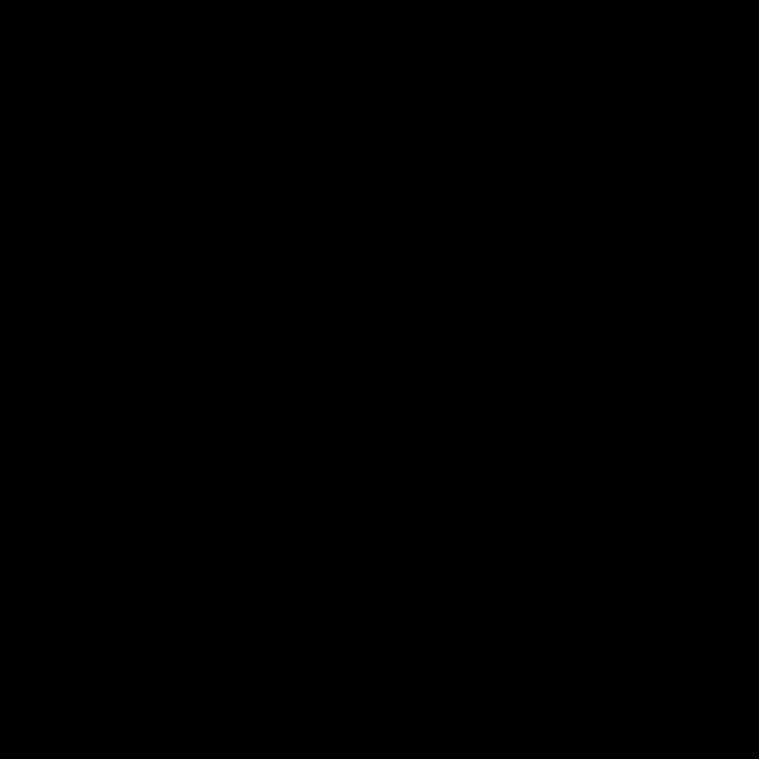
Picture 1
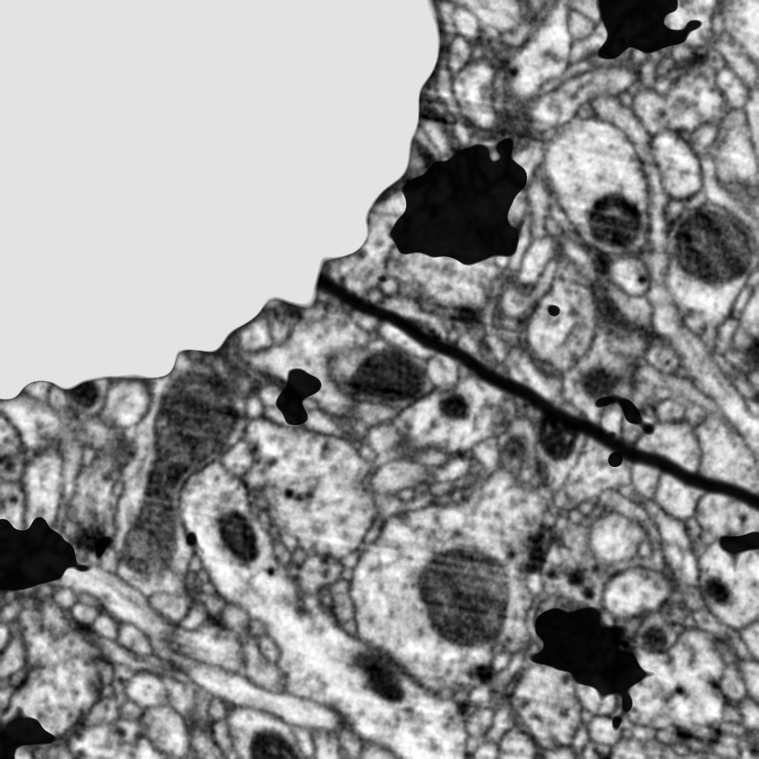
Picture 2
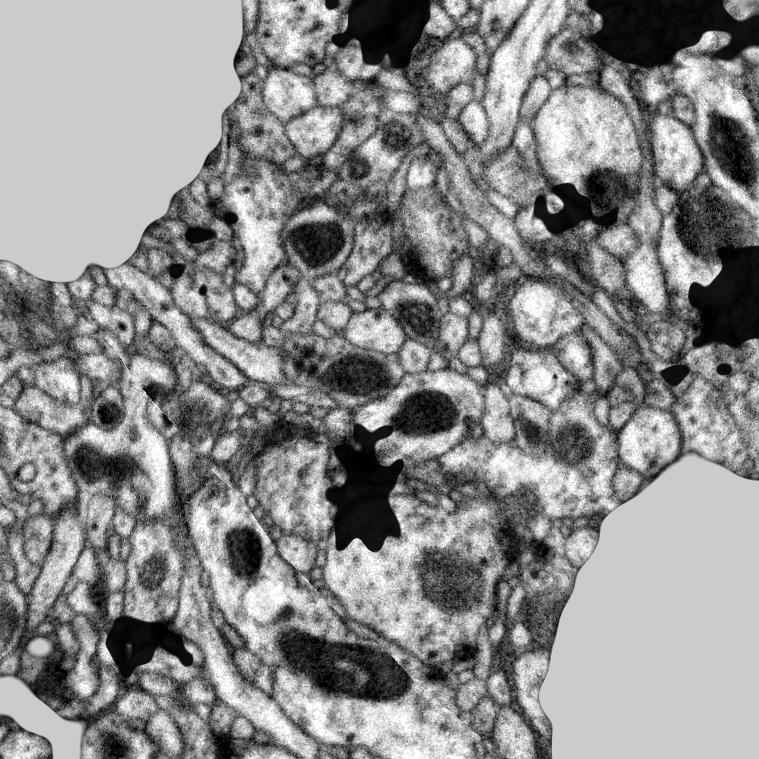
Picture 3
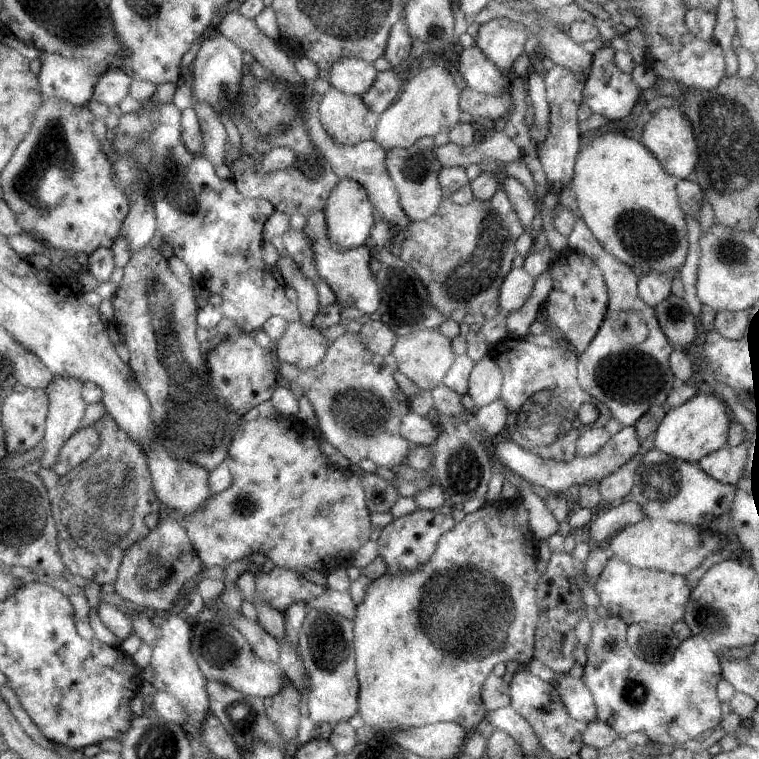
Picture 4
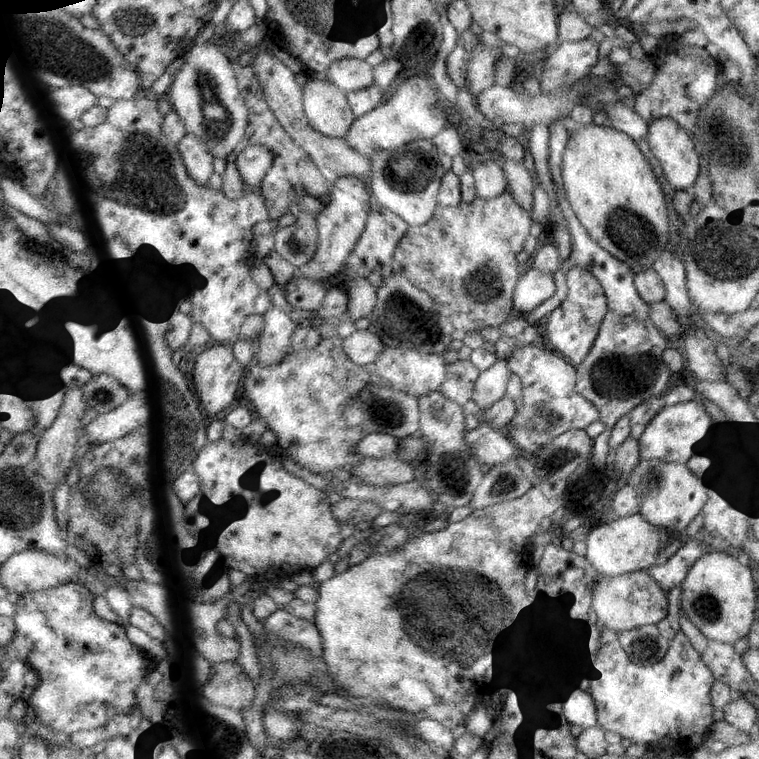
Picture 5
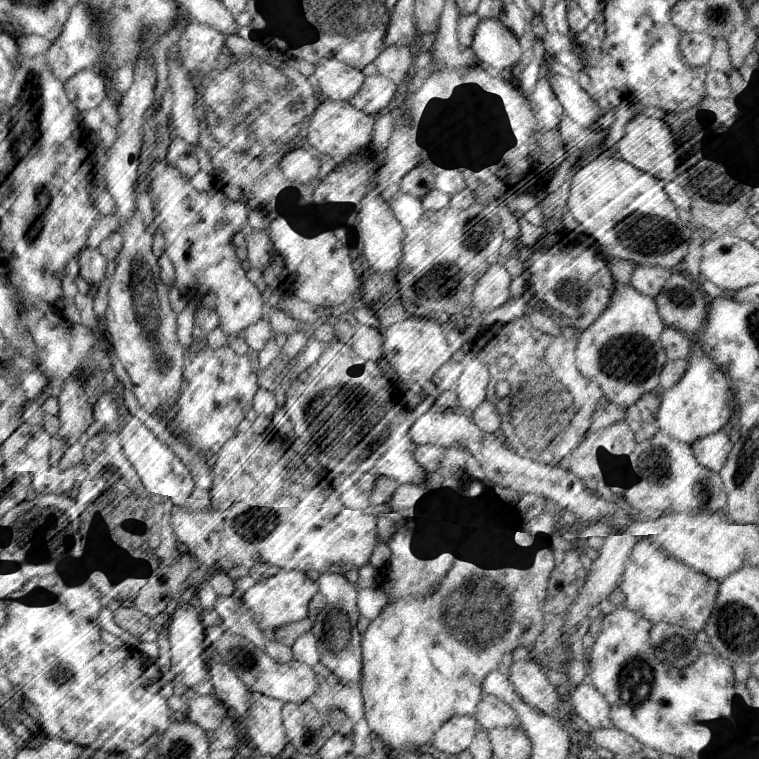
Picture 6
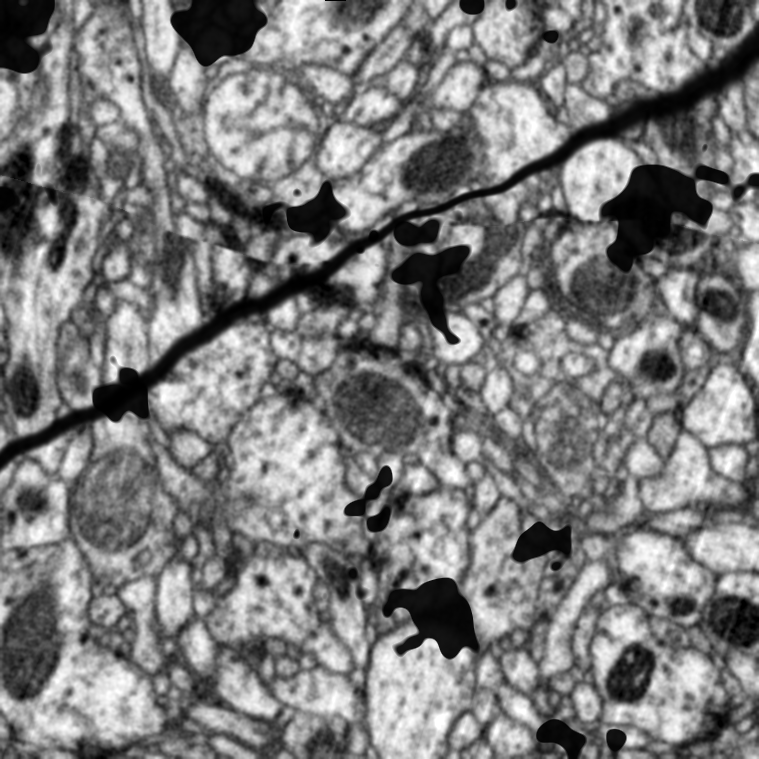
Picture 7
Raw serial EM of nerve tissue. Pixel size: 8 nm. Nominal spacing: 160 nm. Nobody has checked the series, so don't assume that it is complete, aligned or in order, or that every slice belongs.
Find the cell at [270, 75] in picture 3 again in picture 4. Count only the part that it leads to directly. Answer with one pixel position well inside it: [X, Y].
[346, 119]

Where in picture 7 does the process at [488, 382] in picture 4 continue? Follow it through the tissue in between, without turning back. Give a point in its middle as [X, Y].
[496, 393]

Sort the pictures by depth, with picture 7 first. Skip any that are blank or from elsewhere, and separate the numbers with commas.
7, 6, 4, 5, 2, 3

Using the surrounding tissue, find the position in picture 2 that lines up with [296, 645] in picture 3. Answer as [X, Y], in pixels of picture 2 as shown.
[295, 627]

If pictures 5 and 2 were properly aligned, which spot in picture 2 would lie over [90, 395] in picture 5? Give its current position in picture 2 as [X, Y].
[80, 393]

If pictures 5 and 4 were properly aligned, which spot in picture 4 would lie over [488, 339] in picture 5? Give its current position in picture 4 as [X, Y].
[483, 324]

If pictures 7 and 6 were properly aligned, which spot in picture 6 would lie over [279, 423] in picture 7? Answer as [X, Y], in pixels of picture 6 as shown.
[258, 456]

